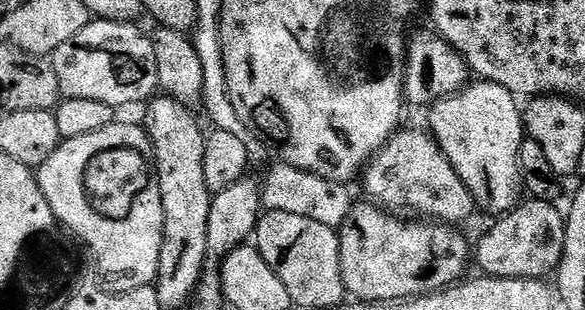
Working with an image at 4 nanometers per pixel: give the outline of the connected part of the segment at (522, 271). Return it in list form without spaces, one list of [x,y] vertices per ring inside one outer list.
[[[537,199],[530,201],[531,203],[526,202],[526,200],[521,201],[518,206],[514,208],[511,212],[504,214],[500,219],[497,219],[497,222],[492,230],[488,231],[479,242],[476,242],[476,258],[480,260],[480,266],[482,268],[481,273],[483,275],[492,277],[492,278],[541,278],[545,279],[546,274],[553,275],[557,271],[558,263],[562,261],[562,247],[564,245],[563,237],[565,235],[565,215],[560,214],[559,210],[554,206],[555,203],[552,203],[549,199]]]

